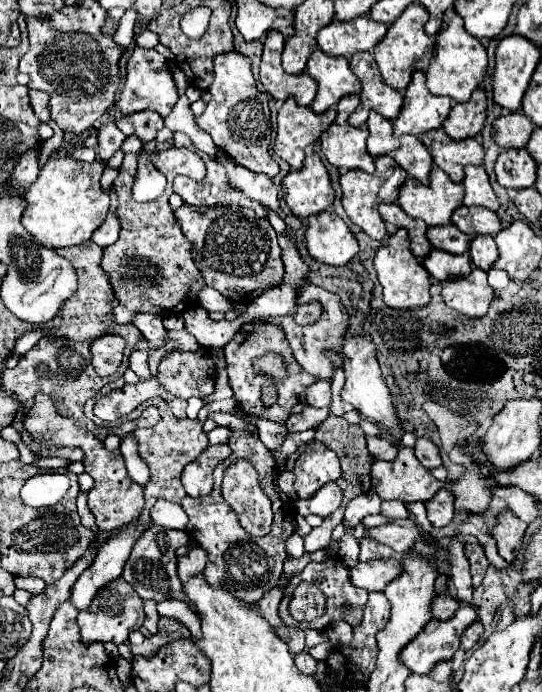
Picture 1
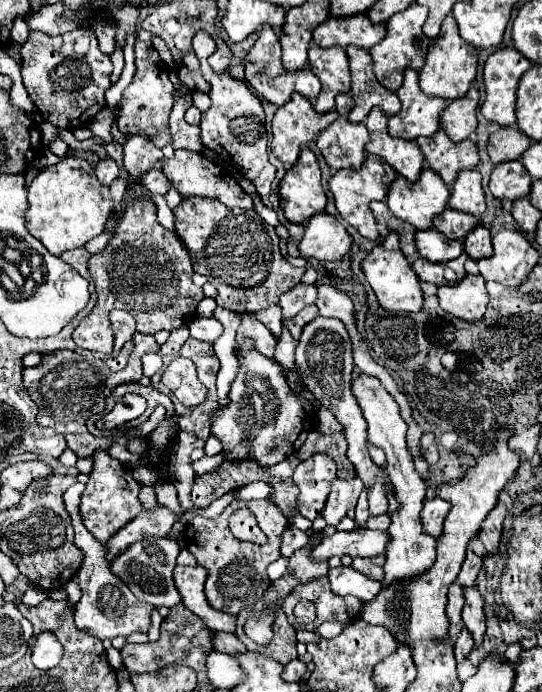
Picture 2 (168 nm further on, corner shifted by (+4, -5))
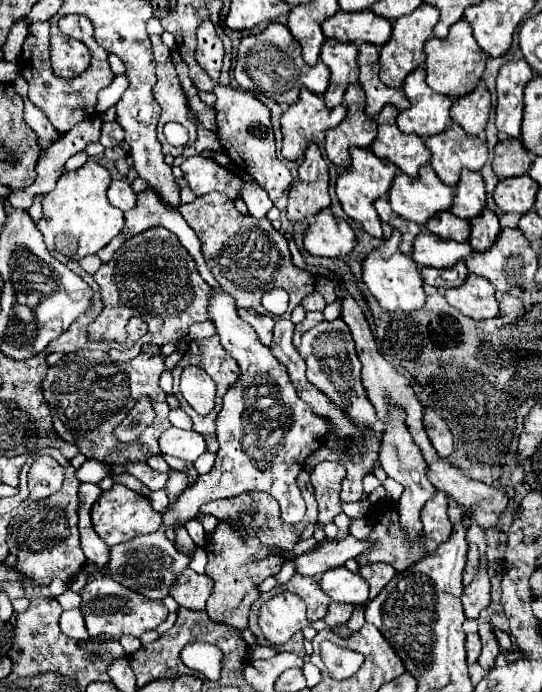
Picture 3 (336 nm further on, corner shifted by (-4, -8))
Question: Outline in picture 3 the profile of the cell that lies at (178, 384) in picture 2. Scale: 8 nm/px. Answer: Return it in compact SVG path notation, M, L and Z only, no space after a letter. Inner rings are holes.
M187 366L181 374L181 396L199 414L209 414L215 406L215 384L203 368Z

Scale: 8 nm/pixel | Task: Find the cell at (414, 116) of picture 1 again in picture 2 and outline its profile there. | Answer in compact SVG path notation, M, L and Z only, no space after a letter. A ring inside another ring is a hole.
M405 69L405 81L401 85L401 89L397 91L399 99L401 99L401 111L397 115L393 115L389 119L389 135L391 137L401 137L401 139L417 139L421 135L431 137L437 129L439 129L439 117L447 105L445 99L441 97L429 97L419 89L417 83L417 71L413 69Z

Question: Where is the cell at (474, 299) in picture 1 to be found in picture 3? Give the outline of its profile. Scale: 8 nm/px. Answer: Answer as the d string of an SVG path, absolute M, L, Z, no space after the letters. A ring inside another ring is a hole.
M469 274L467 280L459 288L447 290L445 298L455 310L459 310L461 314L465 314L473 320L493 318L499 310L493 284L489 284L489 280L485 280L481 276L473 276L473 274Z

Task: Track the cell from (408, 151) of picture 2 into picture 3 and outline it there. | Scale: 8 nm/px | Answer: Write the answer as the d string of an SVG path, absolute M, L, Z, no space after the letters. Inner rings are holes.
M391 104L385 106L385 108L377 114L377 128L379 128L379 132L377 132L377 138L375 138L373 144L371 144L371 150L373 150L379 158L391 160L391 162L393 162L401 172L405 172L407 176L417 178L417 176L419 176L419 168L429 162L431 152L427 150L427 146L423 144L423 140L421 140L419 136L403 134L403 132L397 128L397 124L395 124L397 114L399 114L399 110L397 110L395 106L391 106Z

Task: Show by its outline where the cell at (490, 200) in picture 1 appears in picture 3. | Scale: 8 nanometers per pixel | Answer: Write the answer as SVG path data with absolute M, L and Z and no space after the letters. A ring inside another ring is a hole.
M461 172L461 178L457 182L455 198L451 204L451 212L459 218L471 220L477 214L481 214L485 208L485 184L483 176L479 172Z

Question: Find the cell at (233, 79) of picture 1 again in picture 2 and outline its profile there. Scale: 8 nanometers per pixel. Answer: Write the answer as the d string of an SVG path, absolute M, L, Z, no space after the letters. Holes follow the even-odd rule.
M197 31L193 37L193 49L197 53L197 59L201 63L203 77L211 85L211 107L201 115L201 141L207 149L215 151L223 161L233 165L243 177L251 179L257 187L257 193L261 199L267 199L271 191L271 183L275 179L275 167L269 163L269 141L267 141L267 131L265 131L265 111L261 107L261 99L253 95L253 91L245 85L245 81L231 77L227 71L225 73L215 73L209 67L209 35L203 31Z

